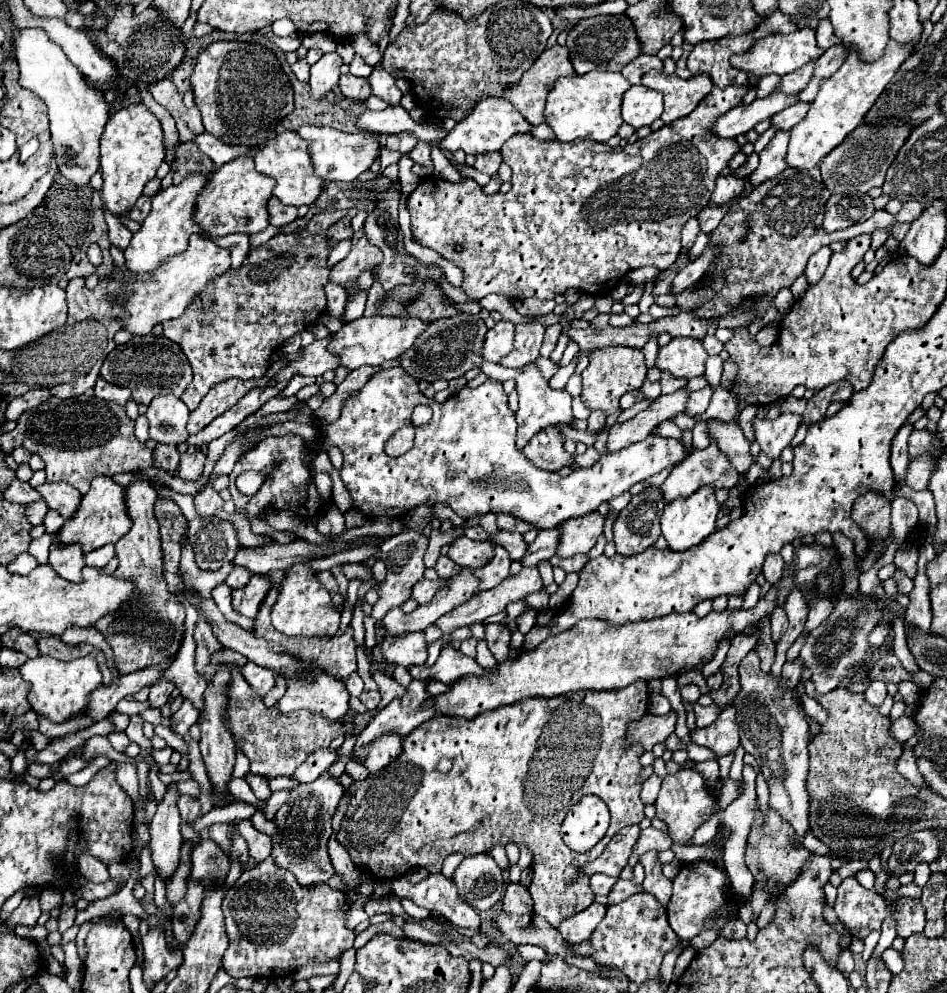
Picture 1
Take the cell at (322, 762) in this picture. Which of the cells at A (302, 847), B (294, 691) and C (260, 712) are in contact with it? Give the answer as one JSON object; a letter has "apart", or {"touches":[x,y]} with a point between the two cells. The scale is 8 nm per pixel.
{"A":{"touches":[315,779]},"B":"apart","C":{"touches":[308,756]}}

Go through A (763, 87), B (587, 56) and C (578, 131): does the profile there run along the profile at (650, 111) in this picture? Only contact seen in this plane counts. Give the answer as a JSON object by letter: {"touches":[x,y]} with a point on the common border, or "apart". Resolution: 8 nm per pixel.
{"A":"apart","B":"apart","C":{"touches":[621,103]}}

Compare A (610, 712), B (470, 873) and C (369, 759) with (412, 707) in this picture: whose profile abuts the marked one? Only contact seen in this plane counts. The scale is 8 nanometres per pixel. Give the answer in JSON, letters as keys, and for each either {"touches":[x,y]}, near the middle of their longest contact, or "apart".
{"A":{"touches":[419,725]},"B":"apart","C":{"touches":[380,736]}}

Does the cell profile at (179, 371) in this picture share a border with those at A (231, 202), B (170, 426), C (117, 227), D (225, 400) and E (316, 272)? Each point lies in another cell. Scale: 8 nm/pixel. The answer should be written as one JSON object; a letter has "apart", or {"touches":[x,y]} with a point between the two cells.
{"A":"apart","B":{"touches":[163,394]},"C":"apart","D":"apart","E":{"touches":[187,360]}}

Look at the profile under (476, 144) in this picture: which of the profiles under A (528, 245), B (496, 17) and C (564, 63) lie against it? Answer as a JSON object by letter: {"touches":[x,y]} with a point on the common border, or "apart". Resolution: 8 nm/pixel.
{"A":{"touches":[512,136]},"B":{"touches":[477,103]},"C":{"touches":[519,111]}}

